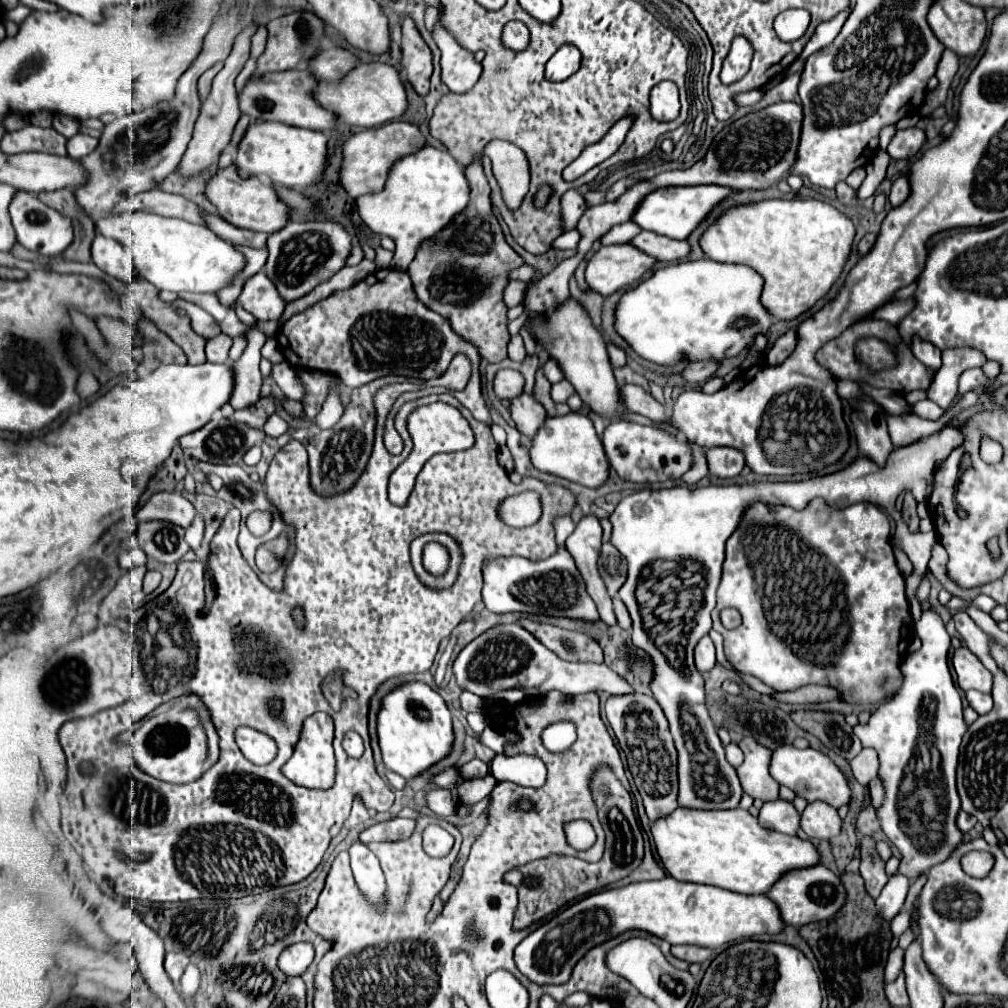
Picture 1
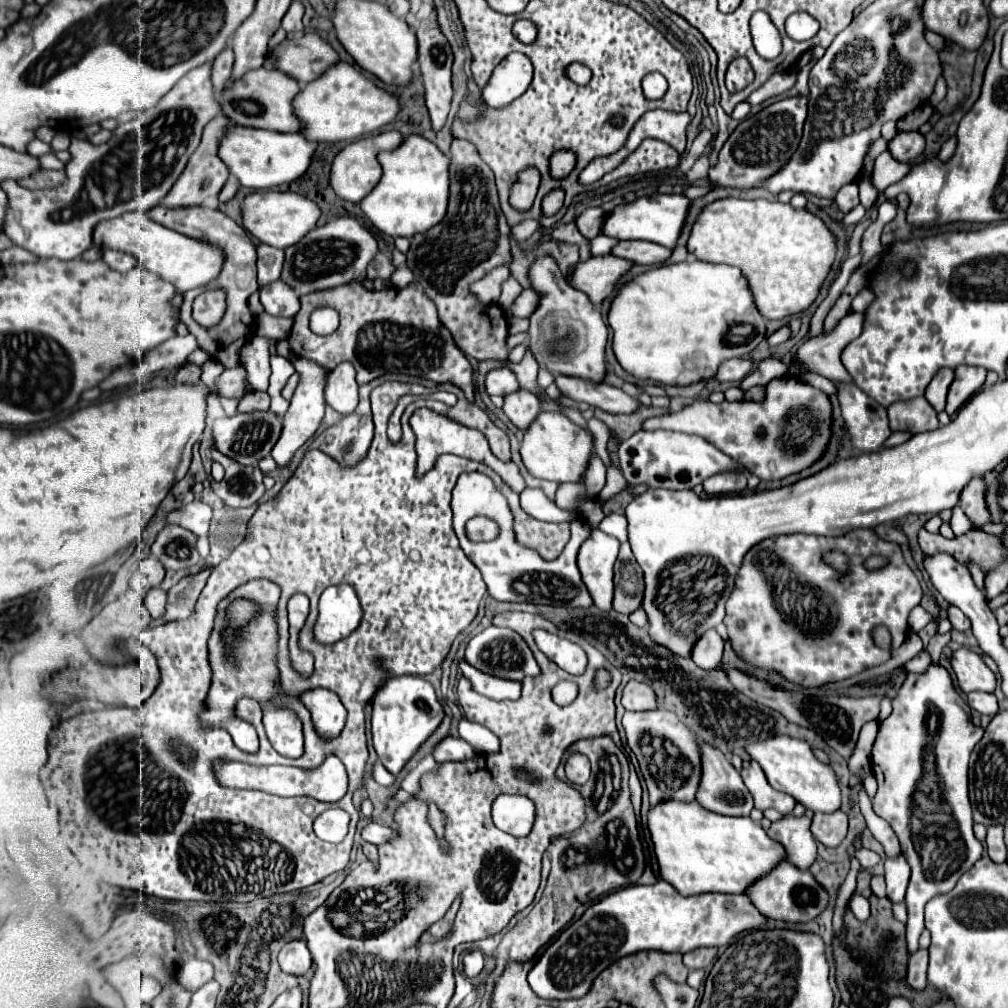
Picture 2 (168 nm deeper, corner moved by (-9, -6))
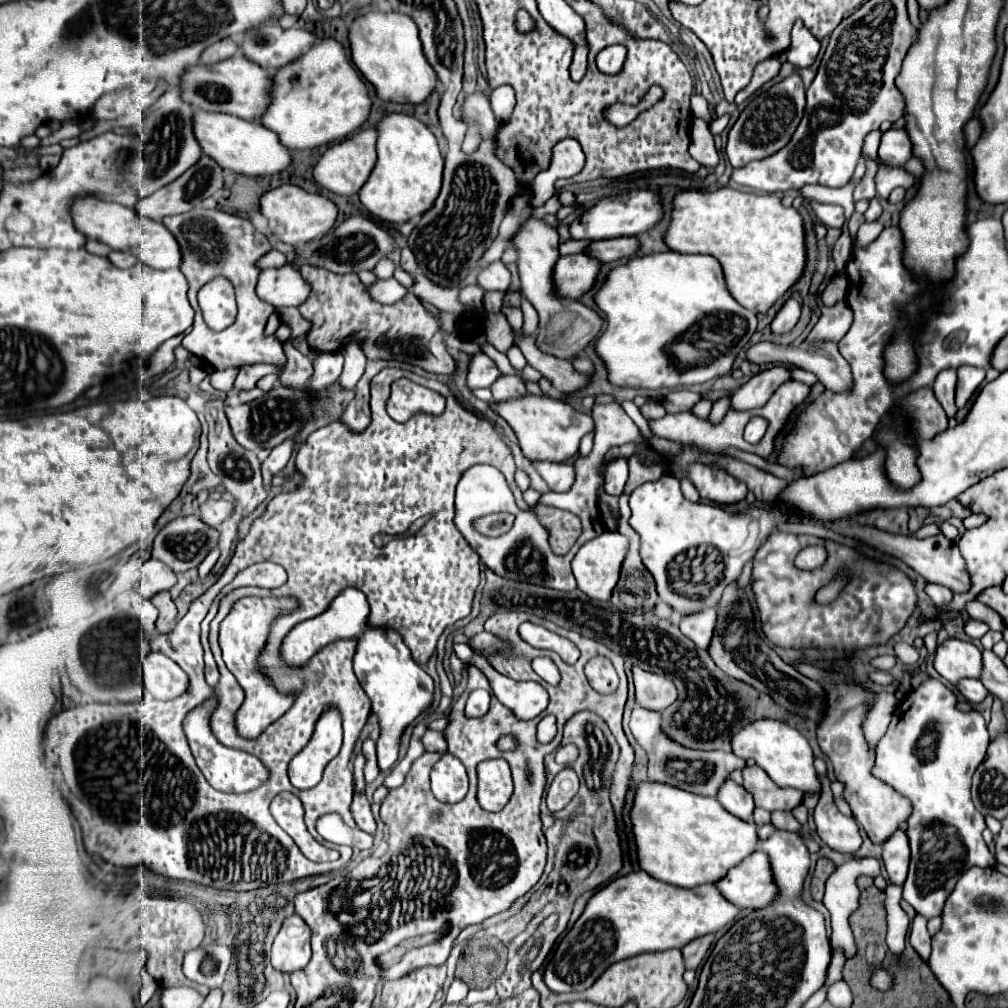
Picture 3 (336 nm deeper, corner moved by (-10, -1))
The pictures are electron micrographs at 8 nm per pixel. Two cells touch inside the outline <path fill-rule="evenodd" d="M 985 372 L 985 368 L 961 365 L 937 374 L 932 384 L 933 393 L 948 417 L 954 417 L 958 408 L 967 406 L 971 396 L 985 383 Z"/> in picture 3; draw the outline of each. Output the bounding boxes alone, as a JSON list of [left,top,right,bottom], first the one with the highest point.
[[956,365,986,408],[932,368,958,417]]

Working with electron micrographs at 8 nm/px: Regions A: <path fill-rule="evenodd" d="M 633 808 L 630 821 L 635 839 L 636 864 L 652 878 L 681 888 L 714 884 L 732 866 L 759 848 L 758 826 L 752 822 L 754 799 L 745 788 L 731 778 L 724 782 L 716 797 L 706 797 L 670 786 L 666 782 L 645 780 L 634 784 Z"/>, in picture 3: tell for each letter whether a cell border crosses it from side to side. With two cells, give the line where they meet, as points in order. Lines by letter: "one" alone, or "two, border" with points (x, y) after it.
A: two, border (716, 797), (728, 811), (743, 820), (751, 821)

